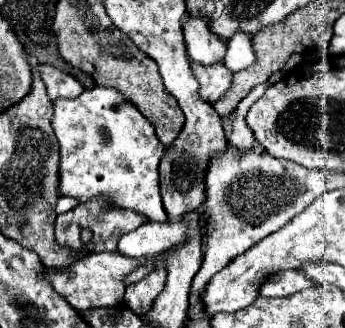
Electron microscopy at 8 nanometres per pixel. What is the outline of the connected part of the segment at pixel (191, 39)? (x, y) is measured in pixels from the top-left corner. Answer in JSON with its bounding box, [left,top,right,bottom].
[182,18,226,66]

